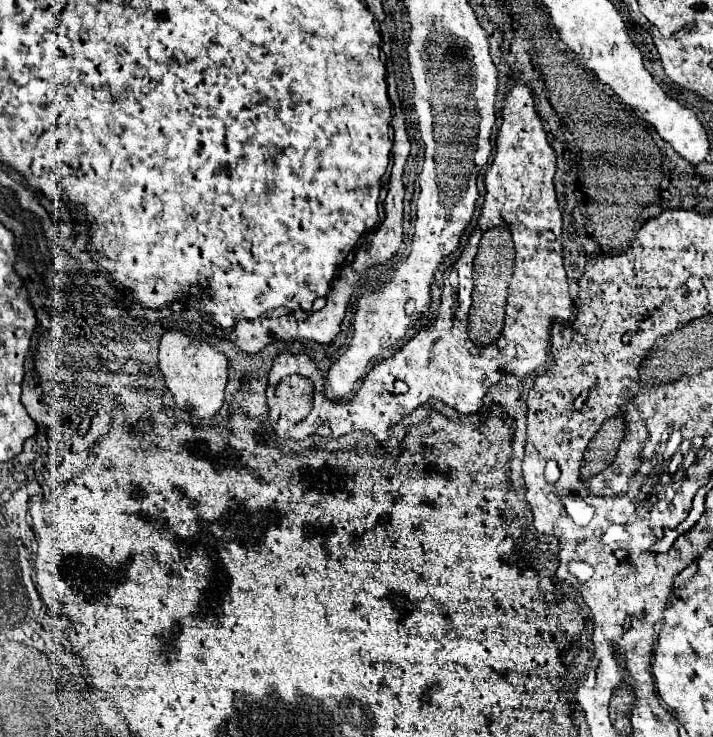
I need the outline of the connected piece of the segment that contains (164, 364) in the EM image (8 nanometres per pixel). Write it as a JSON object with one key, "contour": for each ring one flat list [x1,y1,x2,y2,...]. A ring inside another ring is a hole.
{"contour":[[165,329,157,347,157,369,163,375,163,387,173,397,175,409,189,411,197,419,211,419,221,409,227,383,227,357,213,349,205,337]]}

